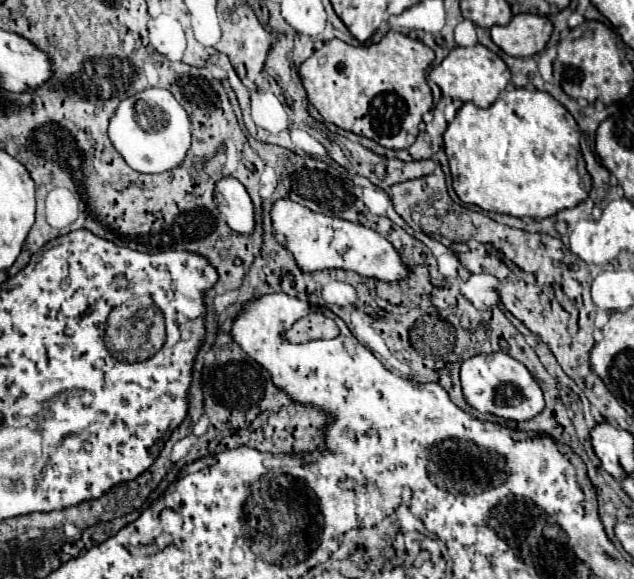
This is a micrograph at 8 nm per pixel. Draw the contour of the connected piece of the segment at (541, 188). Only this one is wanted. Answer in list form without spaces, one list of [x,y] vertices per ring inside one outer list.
[[[514,88],[504,90],[490,108],[478,108],[472,102],[466,102],[444,134],[444,148],[450,162],[454,190],[462,202],[516,218],[550,218],[564,208],[578,206],[590,192],[590,174],[584,170],[582,178],[578,170],[578,140],[578,124],[558,100],[548,92]]]

